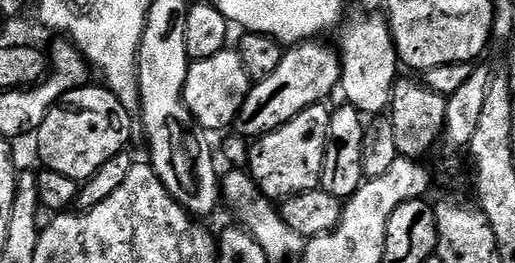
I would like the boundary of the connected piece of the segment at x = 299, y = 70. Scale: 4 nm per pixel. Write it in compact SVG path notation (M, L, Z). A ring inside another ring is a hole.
M305 42L289 47L278 69L264 80L257 80L248 91L246 102L238 114L234 128L245 138L259 138L281 128L310 105L327 101L343 77L340 53L335 47L327 48L324 42Z

